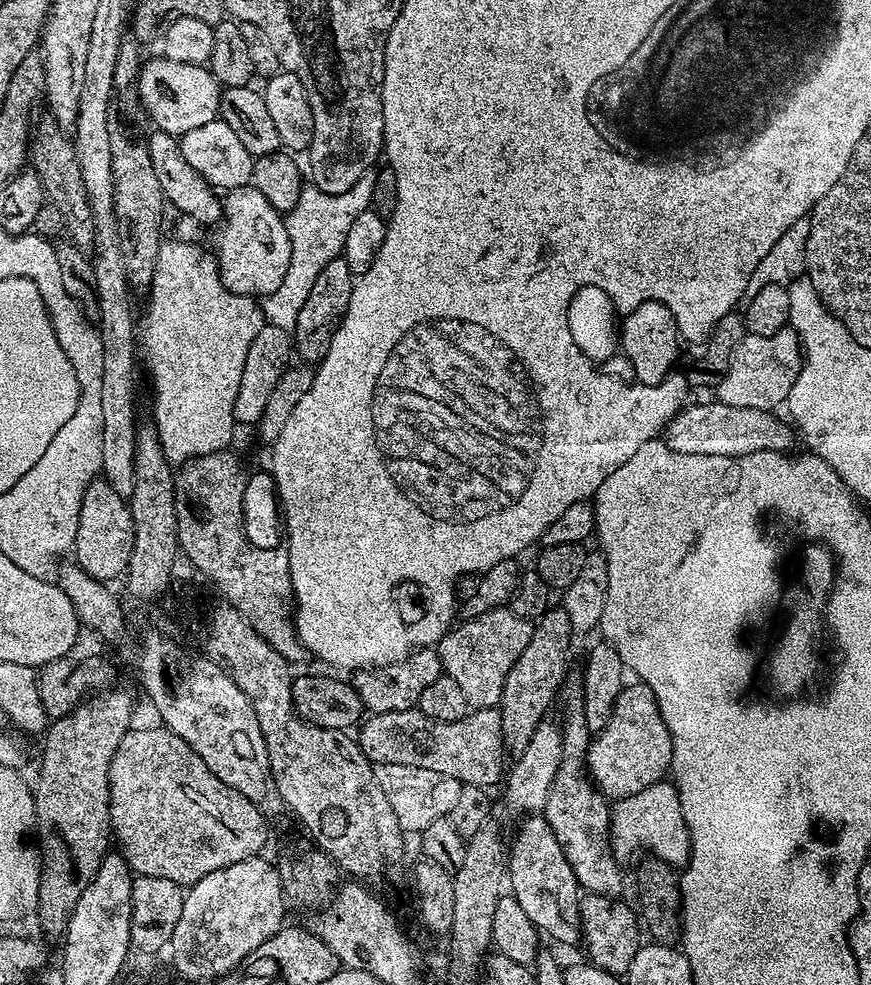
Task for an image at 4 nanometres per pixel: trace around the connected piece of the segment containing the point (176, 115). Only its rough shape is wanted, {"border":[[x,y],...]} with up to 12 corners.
{"border":[[145,59],[135,89],[159,131],[185,136],[220,114],[202,64]]}

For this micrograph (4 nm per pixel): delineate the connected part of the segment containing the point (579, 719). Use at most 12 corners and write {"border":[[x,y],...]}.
{"border":[[583,679],[558,693],[560,765],[542,815],[581,889],[615,897],[624,876],[609,801],[586,775]]}

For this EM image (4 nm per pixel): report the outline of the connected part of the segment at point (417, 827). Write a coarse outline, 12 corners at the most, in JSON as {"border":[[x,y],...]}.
{"border":[[377,764],[405,833],[454,810],[462,787],[422,766]]}

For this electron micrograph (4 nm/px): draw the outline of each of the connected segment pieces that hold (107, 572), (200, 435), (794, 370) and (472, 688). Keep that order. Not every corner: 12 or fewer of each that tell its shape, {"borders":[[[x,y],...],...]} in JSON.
{"borders":[[[104,478],[88,485],[74,560],[95,580],[128,571],[129,501]],[[165,239],[142,316],[179,466],[225,451],[266,321],[211,251]],[[791,328],[745,333],[717,401],[775,411],[803,364]],[[489,608],[449,627],[443,675],[495,708],[533,621]]]}

